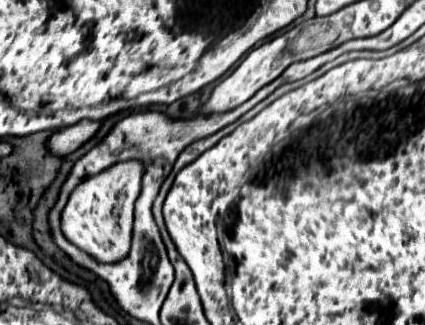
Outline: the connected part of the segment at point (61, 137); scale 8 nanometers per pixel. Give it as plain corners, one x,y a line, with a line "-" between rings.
80,120
72,126
60,128
52,132
52,136
46,140
46,146
48,146
46,150
54,156
66,156
76,148
80,148
88,138
92,138
98,128
100,128
100,122
92,122
92,120

